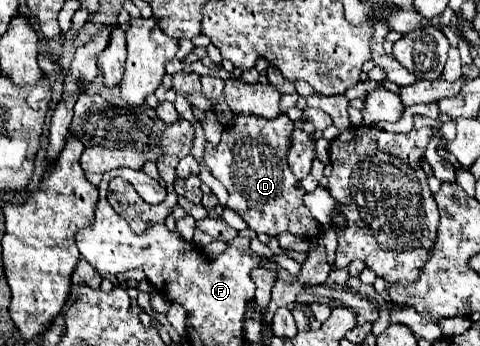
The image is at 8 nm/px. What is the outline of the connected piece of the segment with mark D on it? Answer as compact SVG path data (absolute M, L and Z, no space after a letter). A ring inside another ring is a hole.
M283 113L277 119L251 115L235 115L235 121L223 129L219 145L207 145L201 163L227 189L227 207L239 213L251 229L265 235L289 231L311 239L317 237L321 225L303 203L305 189L287 165L287 149L291 147L293 121Z

